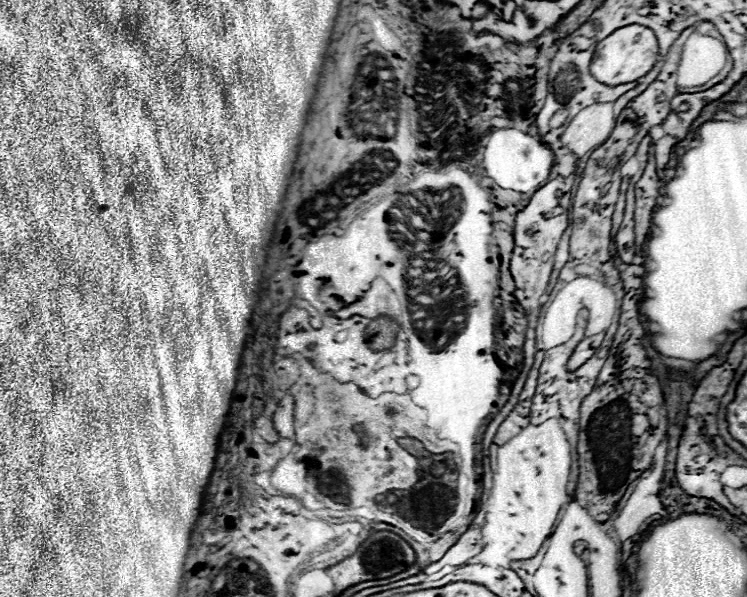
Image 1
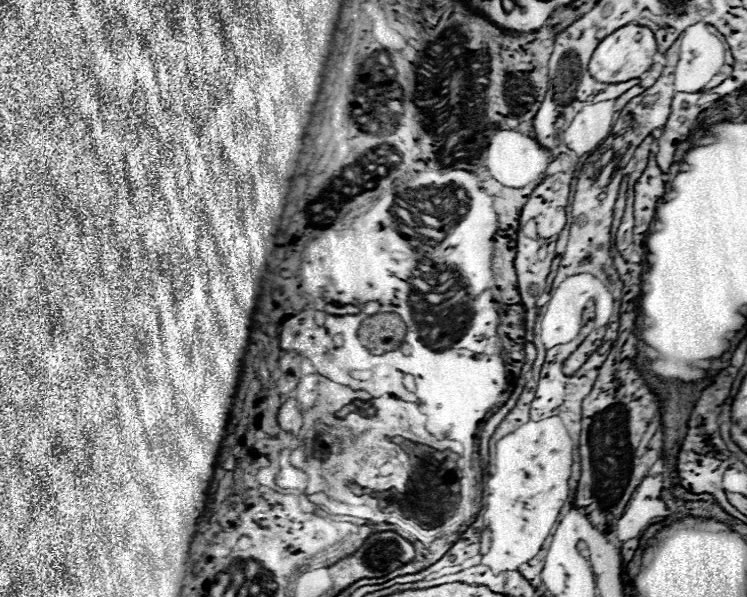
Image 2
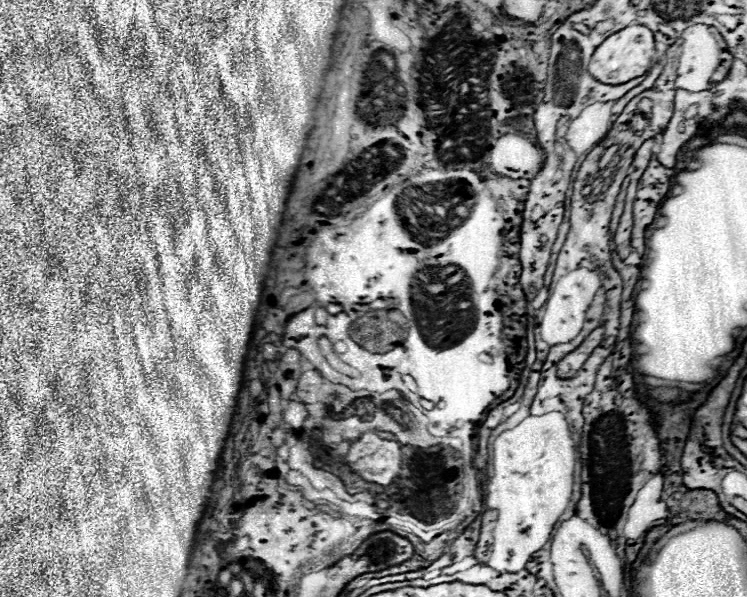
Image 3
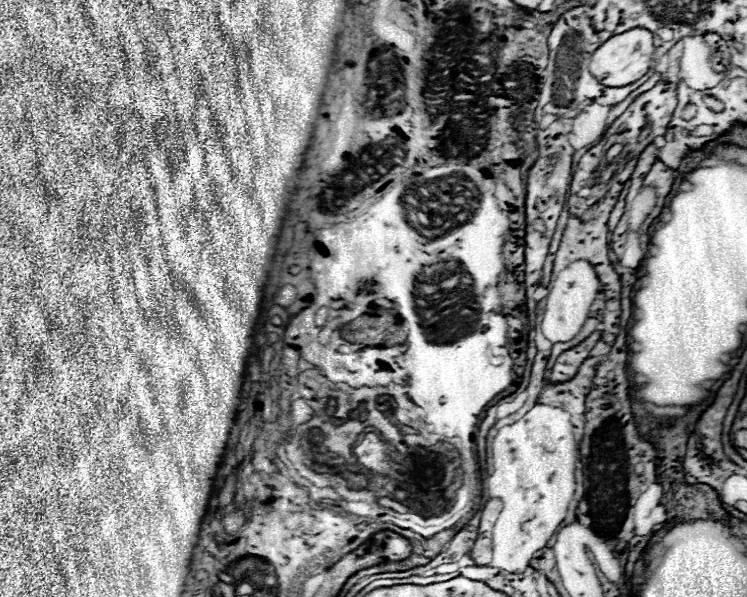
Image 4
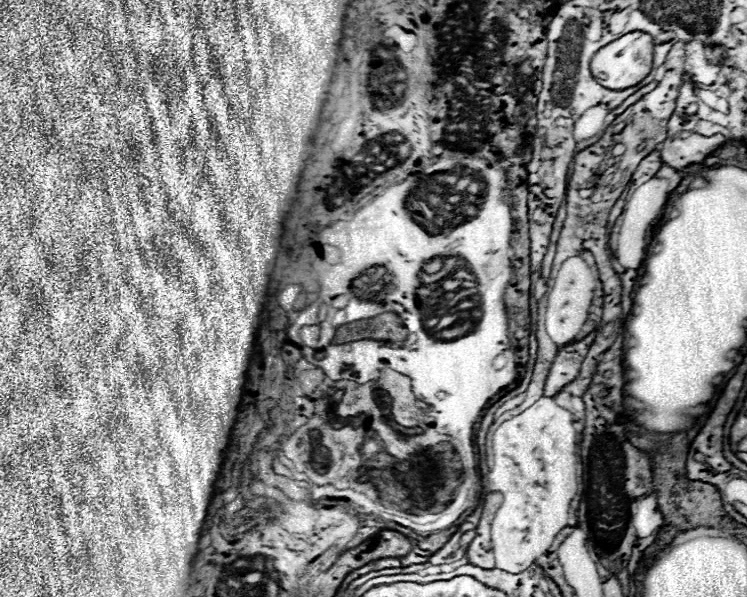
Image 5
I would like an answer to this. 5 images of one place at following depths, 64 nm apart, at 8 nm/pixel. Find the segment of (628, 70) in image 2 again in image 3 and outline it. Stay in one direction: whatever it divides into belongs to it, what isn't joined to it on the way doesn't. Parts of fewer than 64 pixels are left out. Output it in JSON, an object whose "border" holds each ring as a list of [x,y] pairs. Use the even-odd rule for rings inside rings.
{"border":[[[626,26],[624,30],[618,30],[616,34],[608,36],[592,54],[592,60],[588,64],[588,72],[592,78],[604,84],[624,84],[632,78],[642,76],[650,70],[654,64],[656,50],[654,50],[654,34],[646,26]]]}

